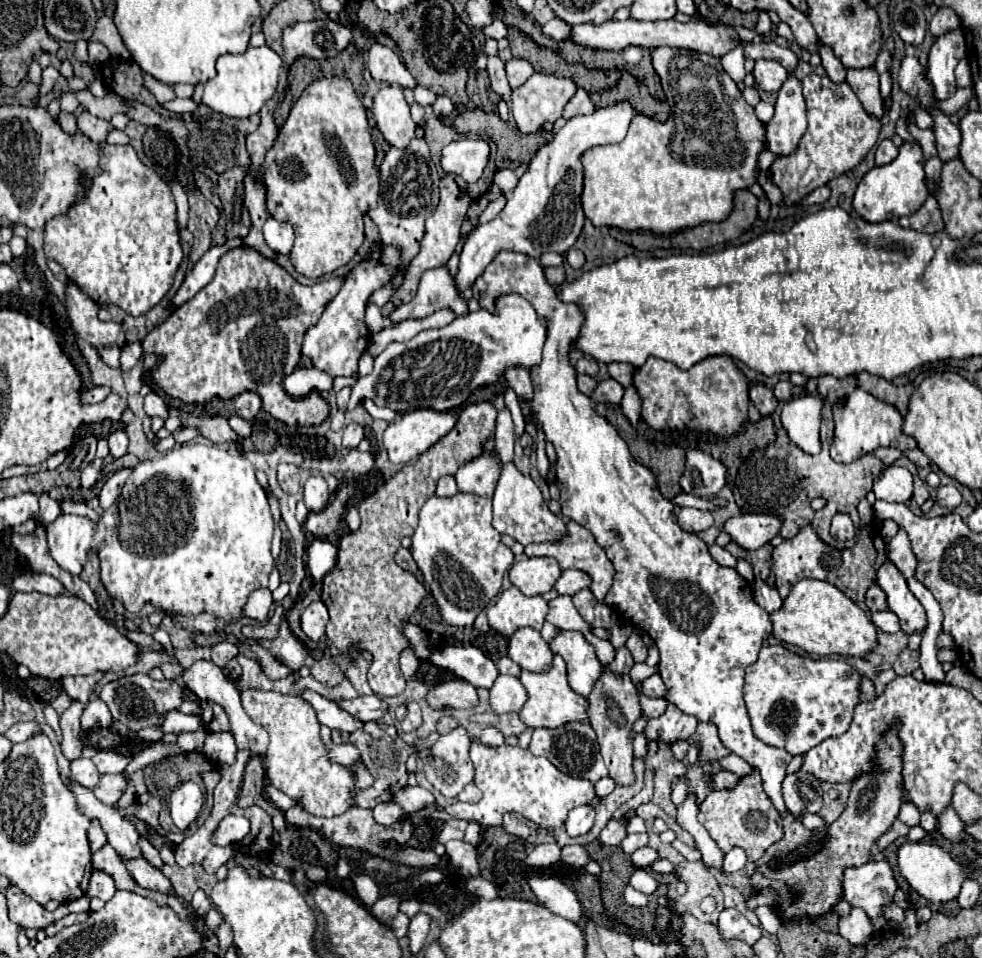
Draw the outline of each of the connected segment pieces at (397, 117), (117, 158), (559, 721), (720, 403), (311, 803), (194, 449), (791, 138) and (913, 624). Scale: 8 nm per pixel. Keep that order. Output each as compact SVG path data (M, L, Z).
M386 86L374 98L372 114L384 140L396 148L408 148L416 136L416 124L410 116L410 106L404 100L400 86Z
M100 144L104 174L96 176L82 204L72 206L68 214L54 218L44 230L44 254L56 260L68 278L96 304L116 304L132 316L146 314L170 290L178 264L182 260L180 234L176 224L176 204L170 186L142 160L136 150L128 146Z
M554 656L552 670L546 674L534 674L528 670L522 670L520 682L528 690L528 702L524 704L520 718L530 728L558 728L568 722L582 722L588 718L588 700L584 696L578 696L566 680L566 664L560 656Z
M650 356L644 366L634 370L634 388L638 390L642 398L642 418L648 426L656 430L698 430L708 432L720 438L728 438L740 432L744 422L748 420L748 380L746 376L736 368L734 360L730 356L710 356L702 362L694 364L690 370L680 370L678 366Z
M240 690L240 700L242 700L246 714L252 718L252 722L264 726L270 734L270 746L268 746L268 754L264 760L266 776L280 792L288 794L292 800L296 800L314 816L336 816L348 810L348 806L352 806L350 790L354 788L354 774L348 768L340 764L332 764L328 760L326 748L320 742L320 724L316 720L316 712L302 696L262 692L262 690Z
M184 444L168 450L158 460L140 462L130 474L130 484L132 490L122 492L98 522L84 516L60 514L54 522L46 524L50 556L58 566L70 574L80 574L89 552L95 551L100 558L102 584L110 598L118 598L132 613L150 602L156 609L168 612L174 624L188 632L216 634L228 624L244 618L242 608L248 596L268 586L268 576L274 568L270 552L274 520L266 492L258 484L250 460L232 456L216 446Z
M790 76L778 92L776 114L766 124L766 138L770 152L776 156L790 156L796 152L800 138L808 128L806 104L802 98L802 84Z
M886 560L880 566L880 570L876 574L876 584L886 592L888 608L900 618L902 630L906 634L924 632L924 628L926 628L924 608L910 592L904 574L890 560Z

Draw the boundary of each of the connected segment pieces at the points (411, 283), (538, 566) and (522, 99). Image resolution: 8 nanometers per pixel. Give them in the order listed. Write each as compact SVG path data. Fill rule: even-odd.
M448 174L448 176L444 176L444 178L440 180L440 204L438 204L436 212L426 220L426 236L424 236L424 240L422 240L422 244L420 244L418 256L410 262L410 270L408 270L408 274L406 274L406 278L404 278L404 282L402 282L402 286L400 286L400 288L394 292L394 296L392 296L394 306L400 306L400 304L404 304L404 302L410 302L410 300L416 296L420 276L422 276L426 270L444 266L444 264L450 260L450 256L454 254L456 244L458 244L460 226L462 226L462 222L464 222L464 218L466 218L466 212L468 212L468 208L470 208L472 202L474 202L474 198L462 196L462 192L460 192L460 188L458 188L458 184L456 184L456 180L454 180L452 174Z
M526 558L510 568L510 582L526 596L548 592L560 578L562 570L554 558Z
M534 72L520 88L512 90L512 116L522 134L536 132L544 122L556 122L562 116L566 102L576 94L576 84L568 78L556 78L552 74Z

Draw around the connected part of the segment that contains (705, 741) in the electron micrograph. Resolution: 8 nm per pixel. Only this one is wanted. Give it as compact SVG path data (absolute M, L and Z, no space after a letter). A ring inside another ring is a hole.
M700 722L696 734L690 736L686 742L688 742L690 746L698 744L700 756L702 756L704 760L718 760L718 758L724 758L724 756L730 754L730 750L724 748L722 742L720 742L720 738L716 736L716 726L714 726L714 724L704 724L704 722Z

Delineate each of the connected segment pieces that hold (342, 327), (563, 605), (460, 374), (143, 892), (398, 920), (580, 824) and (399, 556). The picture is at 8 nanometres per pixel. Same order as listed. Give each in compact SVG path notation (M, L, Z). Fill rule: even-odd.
M380 250L366 256L348 276L340 292L326 304L320 320L310 326L304 334L302 342L302 354L310 358L312 366L328 372L330 376L354 376L358 370L358 358L366 352L366 340L370 336L368 326L364 322L364 310L368 304L368 298L374 290L382 288L390 282L390 278L396 274L396 268L382 266L378 262Z
M556 596L554 600L550 600L546 620L560 630L580 630L584 636L592 634L588 630L588 624L582 620L578 610L574 608L570 596Z
M516 292L500 294L494 306L494 312L486 308L466 312L444 328L422 330L408 342L388 344L386 350L374 358L374 370L352 386L352 400L370 398L376 406L394 412L420 408L446 412L462 406L476 388L494 384L506 370L536 366L542 360L546 326L534 306Z
M106 844L102 850L98 850L98 852L92 854L92 864L94 864L94 868L108 872L116 880L116 888L118 890L130 890L130 892L136 892L140 896L146 896L146 898L156 900L158 906L166 906L166 898L168 896L166 894L160 894L160 892L154 892L154 890L140 888L134 882L134 878L128 874L128 870L126 870L122 858L118 856L118 852L110 844Z
M398 912L390 928L392 928L392 932L396 934L396 938L404 938L404 936L406 936L406 932L408 932L408 924L410 924L410 918L408 918L406 914Z
M576 806L566 820L568 836L584 836L590 832L594 824L594 808L592 806Z
M400 548L400 550L396 552L396 562L398 562L404 570L410 570L410 572L416 572L416 570L418 570L418 566L416 566L410 550L406 550L406 548Z

